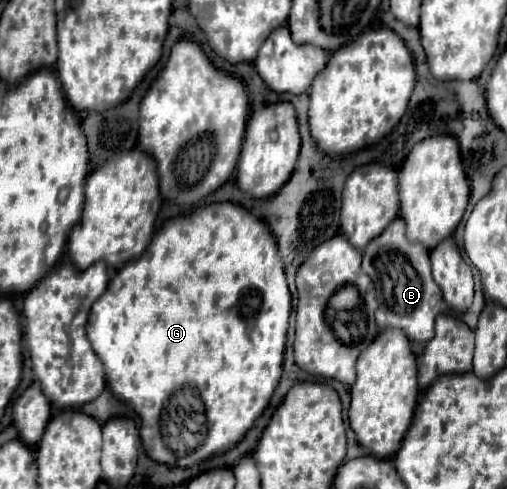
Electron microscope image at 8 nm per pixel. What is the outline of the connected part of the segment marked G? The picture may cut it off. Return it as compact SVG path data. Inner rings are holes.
M216 203L168 221L136 261L128 261L128 265L118 269L106 293L92 305L86 331L96 355L102 363L106 361L110 391L116 399L130 403L140 417L140 439L146 455L156 463L186 469L212 455L230 451L268 407L282 375L290 309L284 265L266 223L240 205ZM172 381L192 385L200 393L200 409L196 409L188 391L172 393L172 389L180 389ZM202 403L208 421L204 421ZM192 453L194 463L188 459Z

